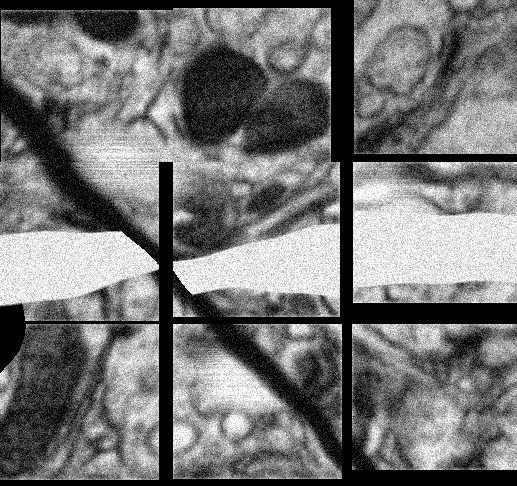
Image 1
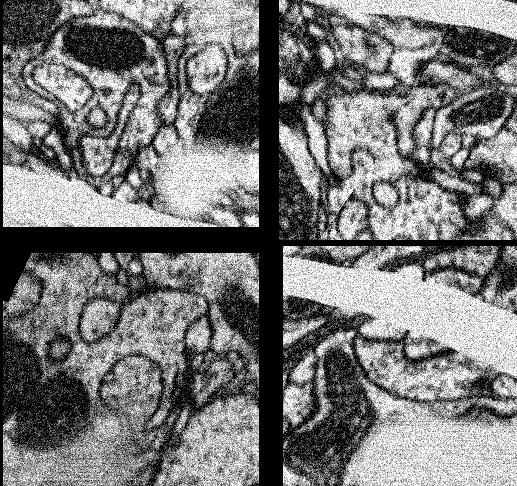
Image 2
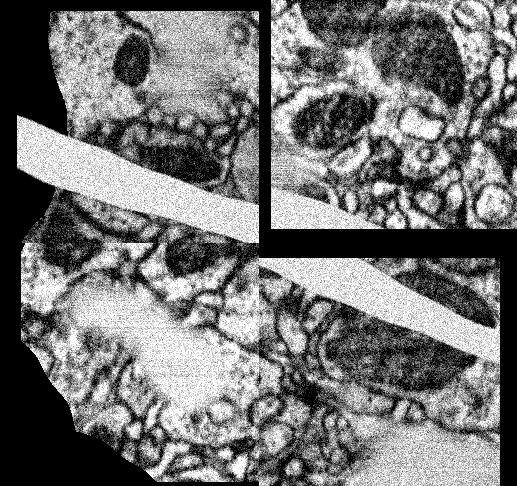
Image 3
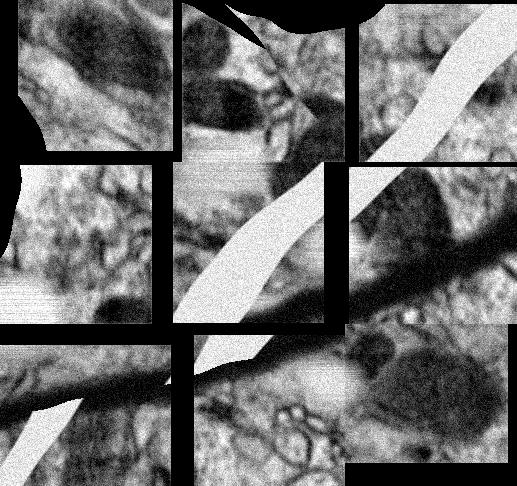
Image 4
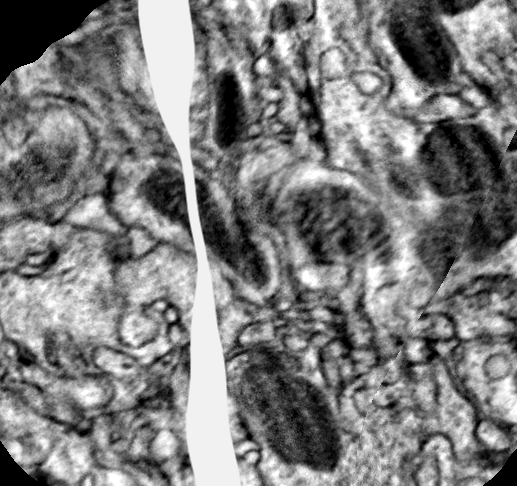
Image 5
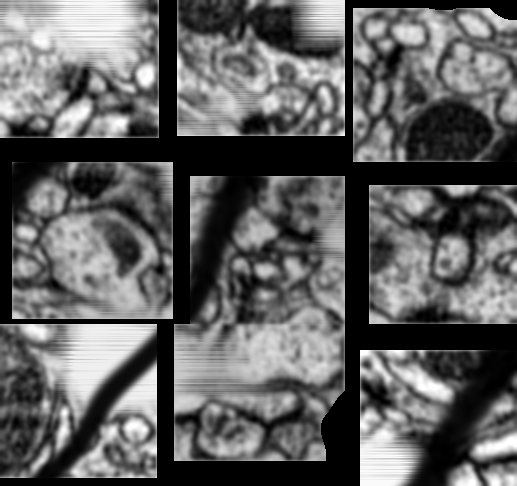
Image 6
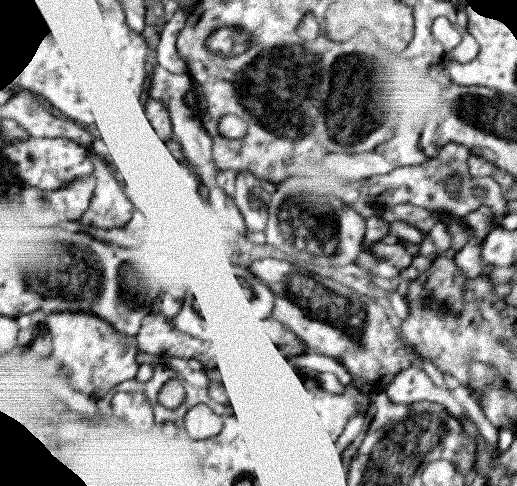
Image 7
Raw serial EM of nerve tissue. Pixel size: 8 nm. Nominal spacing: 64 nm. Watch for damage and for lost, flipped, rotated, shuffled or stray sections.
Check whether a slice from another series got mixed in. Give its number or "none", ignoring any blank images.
none

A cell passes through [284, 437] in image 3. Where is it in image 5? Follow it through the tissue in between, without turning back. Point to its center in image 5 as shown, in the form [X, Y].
[86, 393]

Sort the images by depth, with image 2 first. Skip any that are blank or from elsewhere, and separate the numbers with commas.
2, 1, 6, 7, 4, 5, 3

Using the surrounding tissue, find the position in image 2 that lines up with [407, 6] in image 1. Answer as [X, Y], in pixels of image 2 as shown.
[144, 337]

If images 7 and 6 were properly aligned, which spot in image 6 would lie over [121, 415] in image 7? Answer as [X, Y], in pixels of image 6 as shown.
[24, 279]

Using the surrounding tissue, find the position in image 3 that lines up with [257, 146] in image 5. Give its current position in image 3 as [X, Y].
[224, 154]

